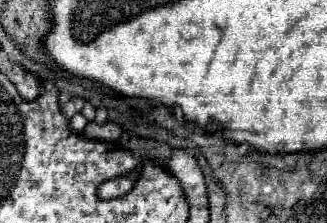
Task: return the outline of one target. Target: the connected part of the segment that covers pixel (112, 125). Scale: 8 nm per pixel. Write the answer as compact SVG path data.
M90 122L84 130L84 136L92 138L92 140L106 140L106 142L116 142L120 138L120 124L118 122L106 122L106 124L96 124Z

